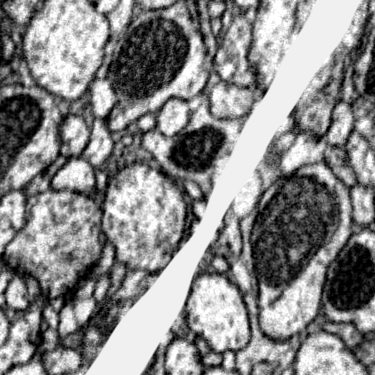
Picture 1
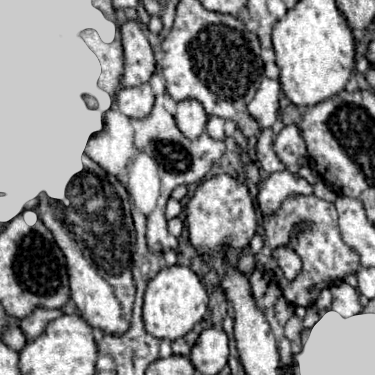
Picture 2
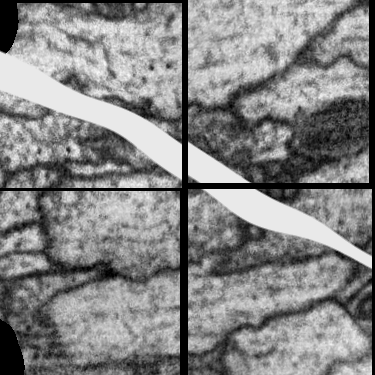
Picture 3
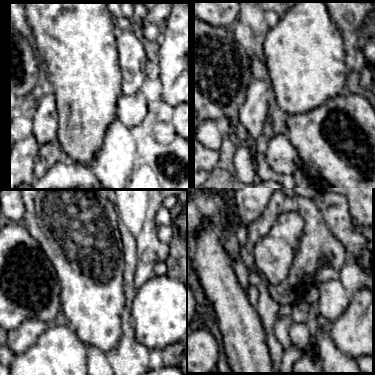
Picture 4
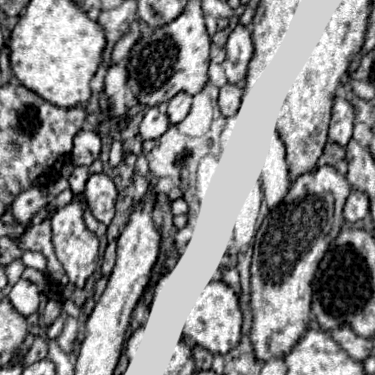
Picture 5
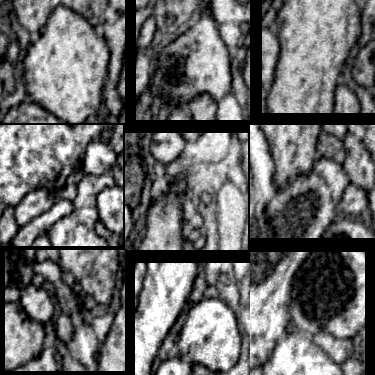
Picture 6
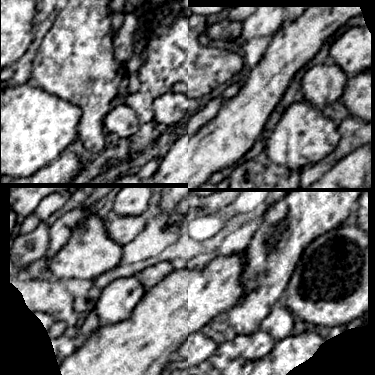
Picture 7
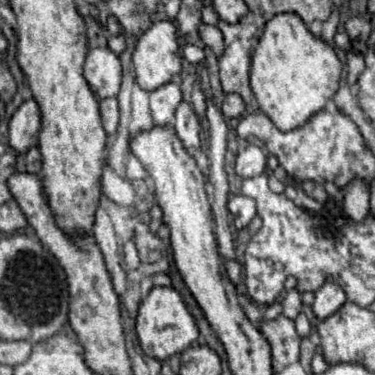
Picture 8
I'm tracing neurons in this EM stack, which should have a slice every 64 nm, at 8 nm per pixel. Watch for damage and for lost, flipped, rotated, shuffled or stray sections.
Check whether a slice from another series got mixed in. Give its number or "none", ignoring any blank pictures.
3

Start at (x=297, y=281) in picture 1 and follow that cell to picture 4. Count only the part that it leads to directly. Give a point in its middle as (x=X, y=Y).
(x=78, y=230)

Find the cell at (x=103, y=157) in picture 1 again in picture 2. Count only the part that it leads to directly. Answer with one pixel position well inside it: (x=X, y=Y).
(x=269, y=160)

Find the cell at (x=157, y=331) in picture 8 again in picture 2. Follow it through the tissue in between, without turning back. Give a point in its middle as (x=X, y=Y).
(x=174, y=302)

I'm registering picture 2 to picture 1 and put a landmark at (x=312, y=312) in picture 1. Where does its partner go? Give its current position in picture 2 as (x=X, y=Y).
(x=75, y=297)

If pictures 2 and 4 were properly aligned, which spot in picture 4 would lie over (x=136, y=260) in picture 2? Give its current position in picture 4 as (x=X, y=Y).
(x=123, y=269)

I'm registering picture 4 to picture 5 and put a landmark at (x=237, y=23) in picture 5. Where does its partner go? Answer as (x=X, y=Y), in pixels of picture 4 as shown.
(x=133, y=31)

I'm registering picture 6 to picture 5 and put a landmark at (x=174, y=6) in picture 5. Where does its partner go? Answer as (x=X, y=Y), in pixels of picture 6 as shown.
(x=186, y=10)

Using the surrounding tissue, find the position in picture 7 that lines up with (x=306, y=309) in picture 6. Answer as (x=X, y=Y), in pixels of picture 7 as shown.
(x=342, y=246)

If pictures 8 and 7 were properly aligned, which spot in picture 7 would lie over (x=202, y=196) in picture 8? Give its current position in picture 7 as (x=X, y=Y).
(x=177, y=150)

